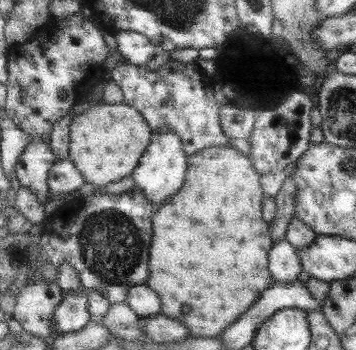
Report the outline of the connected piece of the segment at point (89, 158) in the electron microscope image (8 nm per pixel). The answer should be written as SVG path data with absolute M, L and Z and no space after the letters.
M126 103L95 104L73 116L69 158L77 165L82 176L85 176L86 182L104 188L110 182L133 176L150 146L153 133L149 121L137 108Z

